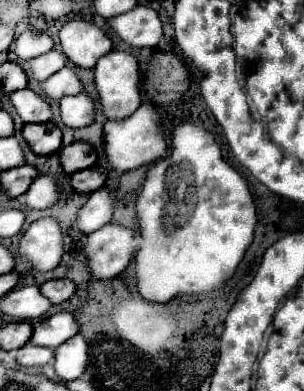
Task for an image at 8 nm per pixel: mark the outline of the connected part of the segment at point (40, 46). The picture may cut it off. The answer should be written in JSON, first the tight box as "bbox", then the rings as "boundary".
{"bbox":[16,31,54,61],"boundary":[[[26,31],[16,39],[16,55],[22,61],[34,59],[46,51],[50,51],[54,47],[52,37],[48,37],[46,33],[38,33],[38,31]]]}

